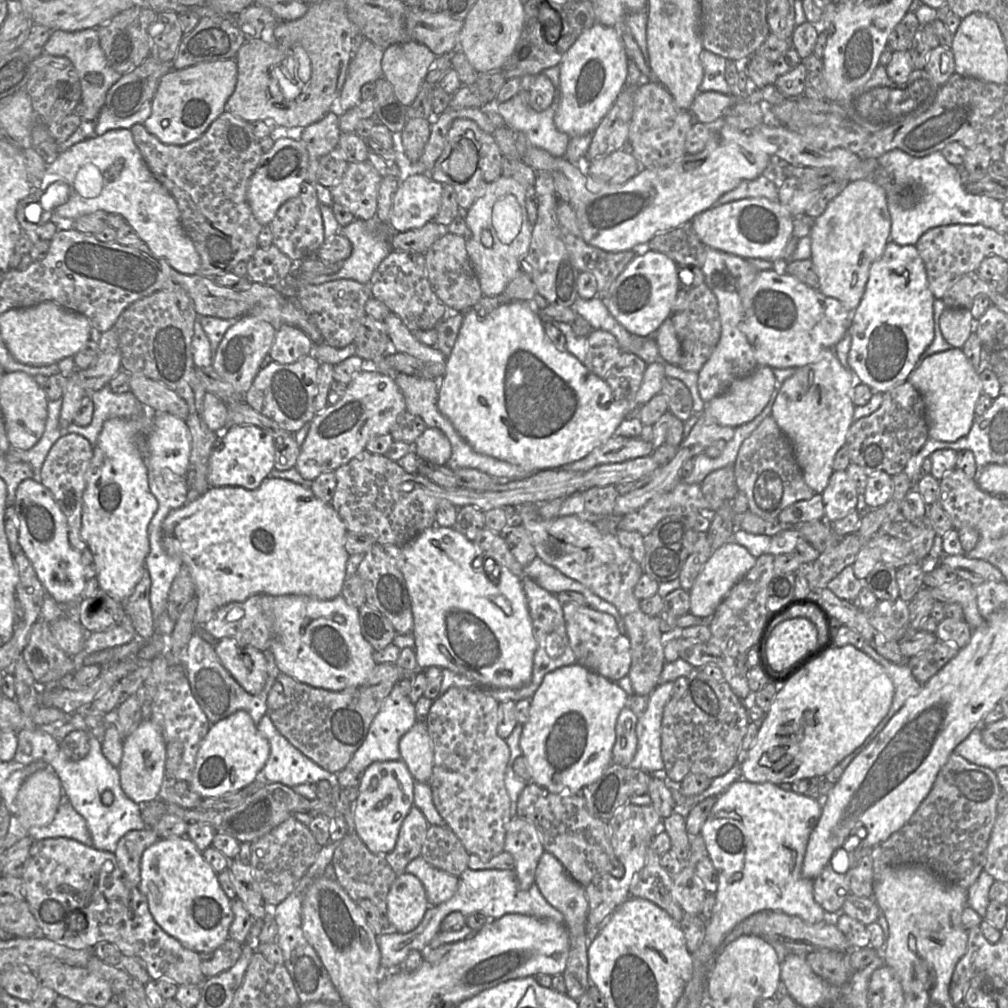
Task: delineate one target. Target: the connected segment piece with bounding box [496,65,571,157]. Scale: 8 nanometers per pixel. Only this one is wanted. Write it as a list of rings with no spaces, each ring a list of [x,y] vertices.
[[[557,65],[545,69],[542,73],[550,79],[555,88],[553,102],[546,110],[538,112],[533,108],[525,106],[519,95],[515,95],[505,102],[496,103],[496,110],[503,117],[506,126],[515,132],[523,133],[531,146],[546,150],[557,157],[565,157],[571,137],[559,131],[554,123],[554,116],[560,103],[560,66]]]

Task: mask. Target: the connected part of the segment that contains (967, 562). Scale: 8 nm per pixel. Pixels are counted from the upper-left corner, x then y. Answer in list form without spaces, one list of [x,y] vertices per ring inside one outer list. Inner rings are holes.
[[[966,554],[943,555],[939,565],[951,569],[960,579],[968,580],[974,586],[987,581],[1005,581],[1001,571],[990,562],[969,558]]]

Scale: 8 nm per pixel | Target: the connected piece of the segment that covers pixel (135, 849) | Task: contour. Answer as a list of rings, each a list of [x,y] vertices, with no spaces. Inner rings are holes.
[[[147,827],[130,831],[119,840],[114,855],[127,880],[133,885],[140,883],[140,863],[144,851],[158,840],[160,837]]]

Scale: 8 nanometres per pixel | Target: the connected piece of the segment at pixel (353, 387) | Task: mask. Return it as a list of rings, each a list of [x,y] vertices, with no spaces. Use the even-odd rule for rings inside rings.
[[[371,366],[360,371],[334,404],[316,412],[300,446],[295,468],[307,481],[323,472],[335,471],[364,450],[372,438],[390,433],[397,417],[406,410],[405,400],[394,376],[378,372]]]

